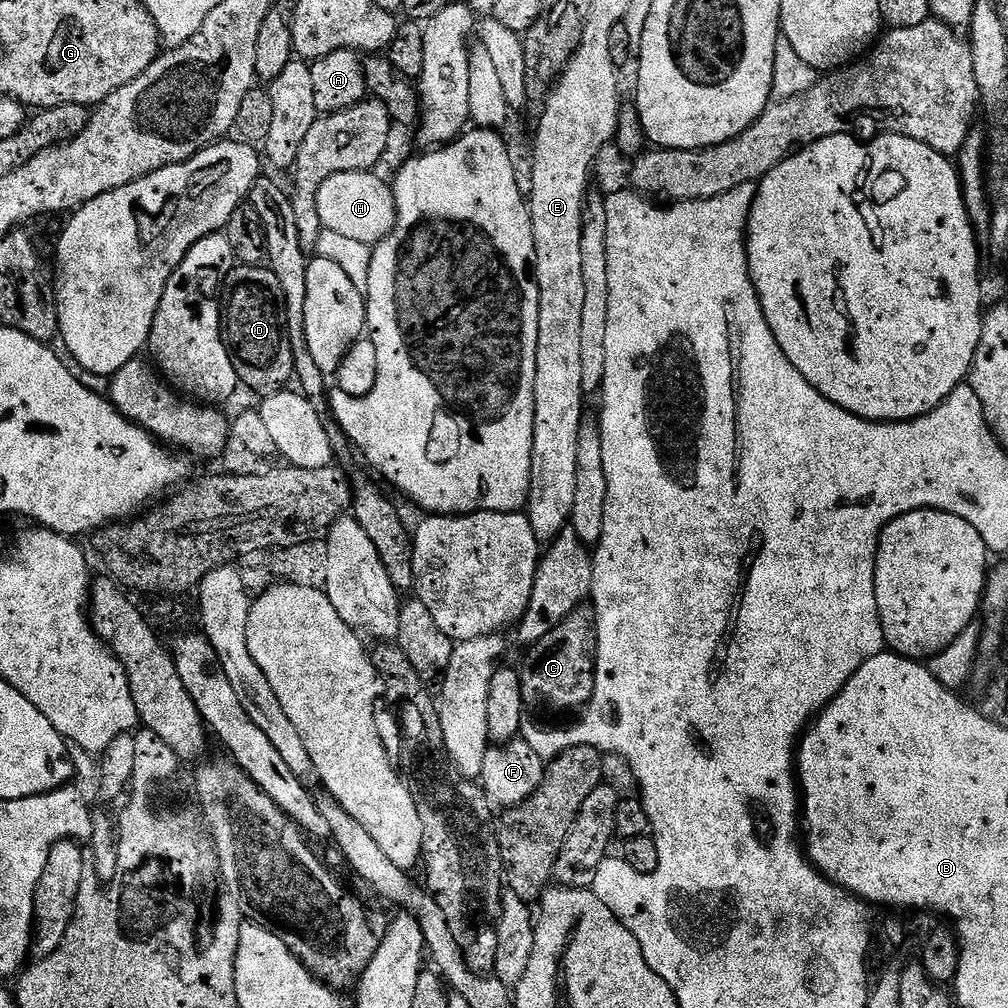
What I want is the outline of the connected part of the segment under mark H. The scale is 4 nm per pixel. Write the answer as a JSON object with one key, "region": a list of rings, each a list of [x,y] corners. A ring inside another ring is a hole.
{"region":[[[375,171],[334,174],[334,178],[326,178],[316,197],[318,216],[322,218],[326,231],[334,231],[374,246],[395,229],[396,199],[392,193],[392,184]]]}

